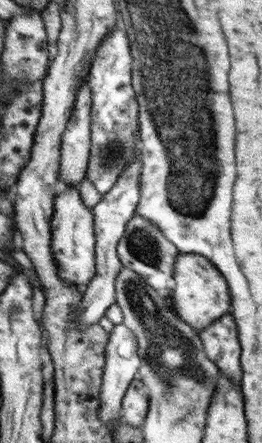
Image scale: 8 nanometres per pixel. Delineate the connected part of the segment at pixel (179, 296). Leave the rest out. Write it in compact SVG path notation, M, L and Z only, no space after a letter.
M180 253L174 264L175 287L171 291L172 308L175 313L189 324L198 334L203 328L209 327L215 320L231 312L232 299L228 292L228 284L220 271L206 260L204 255Z

